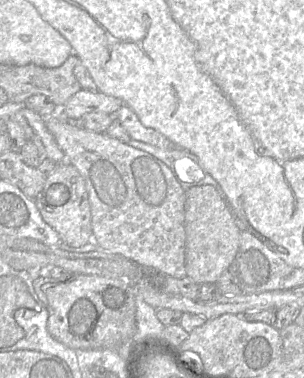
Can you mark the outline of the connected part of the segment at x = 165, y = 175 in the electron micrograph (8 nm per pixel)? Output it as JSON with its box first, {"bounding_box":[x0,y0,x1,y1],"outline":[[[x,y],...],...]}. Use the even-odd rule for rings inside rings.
{"bounding_box":[43,107,186,279],"outline":[[[64,107],[57,108],[51,116],[43,117],[45,126],[65,154],[65,162],[72,164],[84,178],[91,208],[93,242],[108,253],[122,255],[141,265],[182,279],[186,275],[185,252],[185,190],[178,176],[153,155],[112,138],[105,132],[95,133],[67,120]]]}

